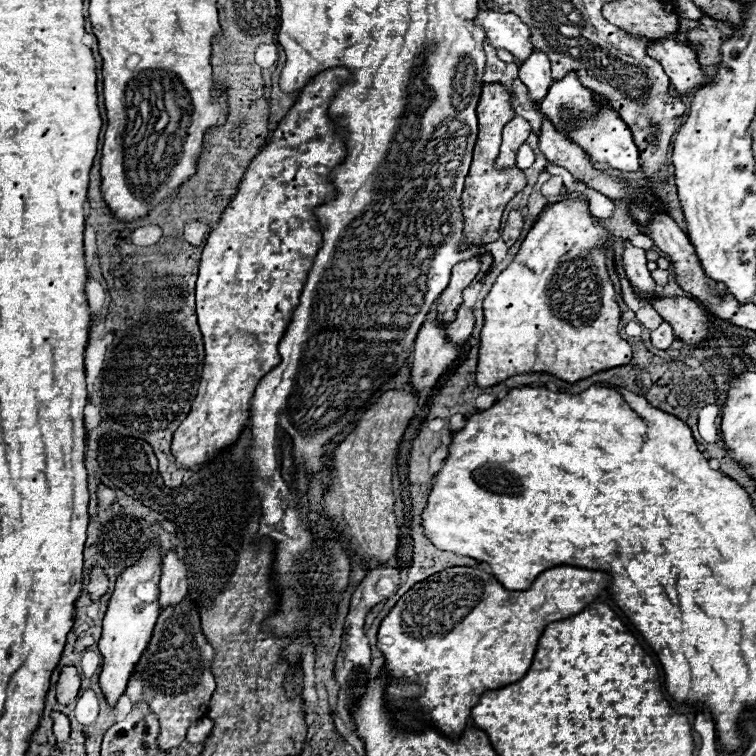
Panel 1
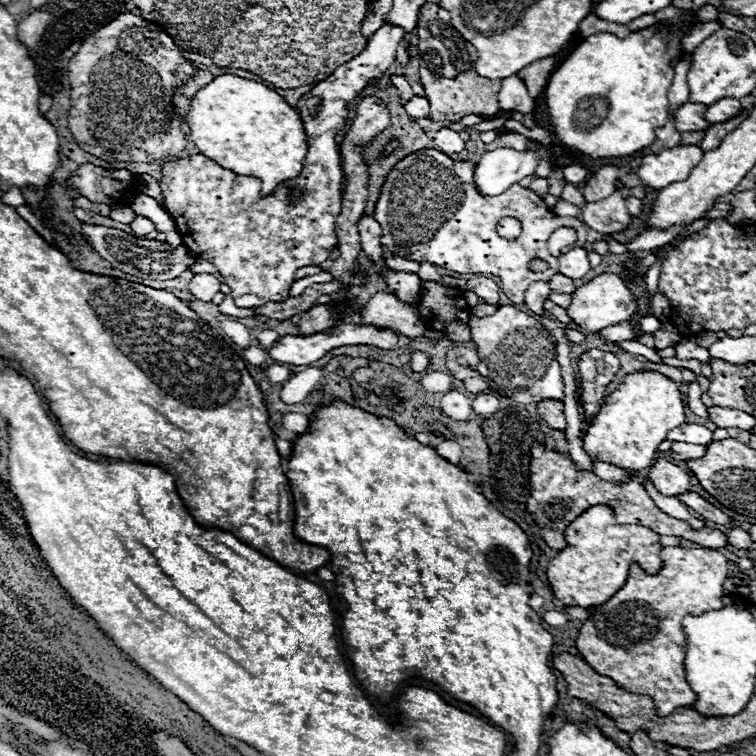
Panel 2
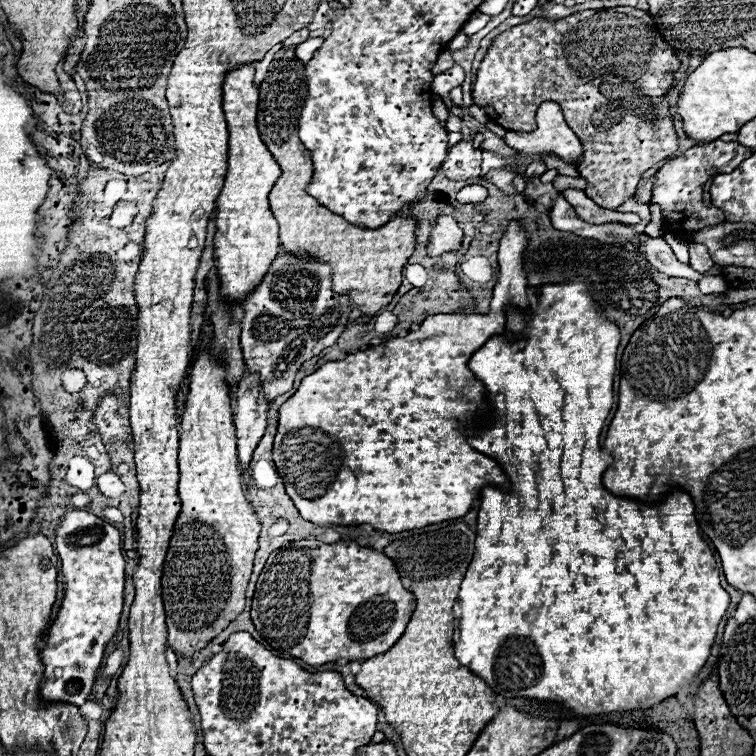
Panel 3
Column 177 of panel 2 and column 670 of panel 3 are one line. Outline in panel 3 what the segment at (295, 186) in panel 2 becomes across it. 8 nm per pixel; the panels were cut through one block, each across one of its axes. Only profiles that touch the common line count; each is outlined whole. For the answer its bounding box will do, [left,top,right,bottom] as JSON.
[650,140,752,238]

